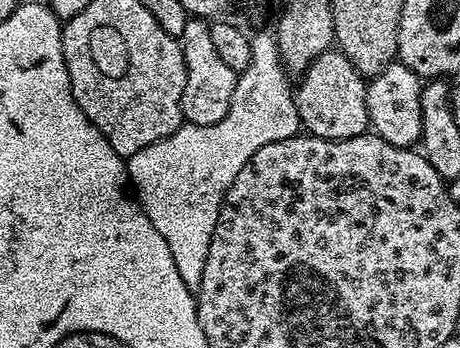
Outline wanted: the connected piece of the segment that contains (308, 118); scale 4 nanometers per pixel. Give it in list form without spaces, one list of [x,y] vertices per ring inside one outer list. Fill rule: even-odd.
[[[338,50],[322,52],[302,73],[295,105],[299,111],[299,123],[312,136],[326,140],[344,140],[364,135],[368,131],[367,85],[368,81],[356,70],[353,62]]]

